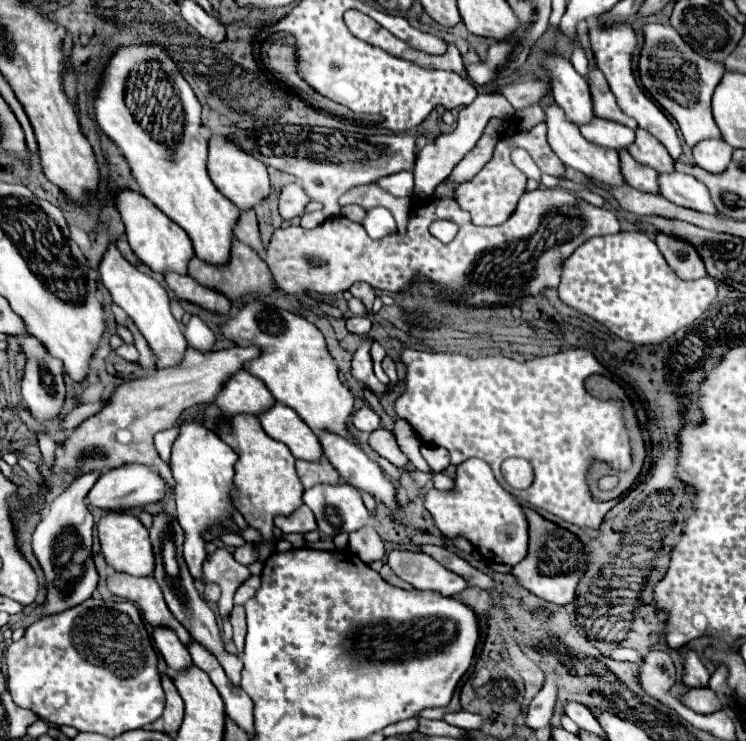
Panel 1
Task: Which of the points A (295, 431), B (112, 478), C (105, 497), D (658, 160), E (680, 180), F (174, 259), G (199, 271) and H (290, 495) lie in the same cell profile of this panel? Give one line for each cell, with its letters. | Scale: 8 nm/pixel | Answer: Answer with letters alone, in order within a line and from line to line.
A
B C
D
E
F
G
H

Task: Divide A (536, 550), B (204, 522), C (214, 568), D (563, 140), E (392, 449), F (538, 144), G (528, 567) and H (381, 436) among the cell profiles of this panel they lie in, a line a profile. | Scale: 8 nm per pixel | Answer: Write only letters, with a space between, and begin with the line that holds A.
A G
B
C
D
E H
F

